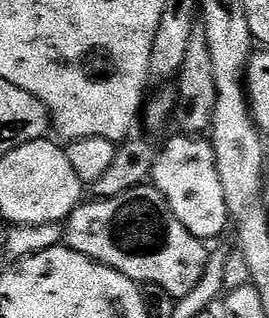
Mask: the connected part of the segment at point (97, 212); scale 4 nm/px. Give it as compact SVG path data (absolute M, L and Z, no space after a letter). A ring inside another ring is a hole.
M151 184L122 192L122 196L81 202L63 223L62 242L74 252L122 272L122 276L126 276L131 282L162 288L173 300L186 296L186 292L190 292L194 284L202 280L202 272L206 268L210 253L209 247L204 247L207 245L201 239L182 228L178 216L174 216L166 200Z

